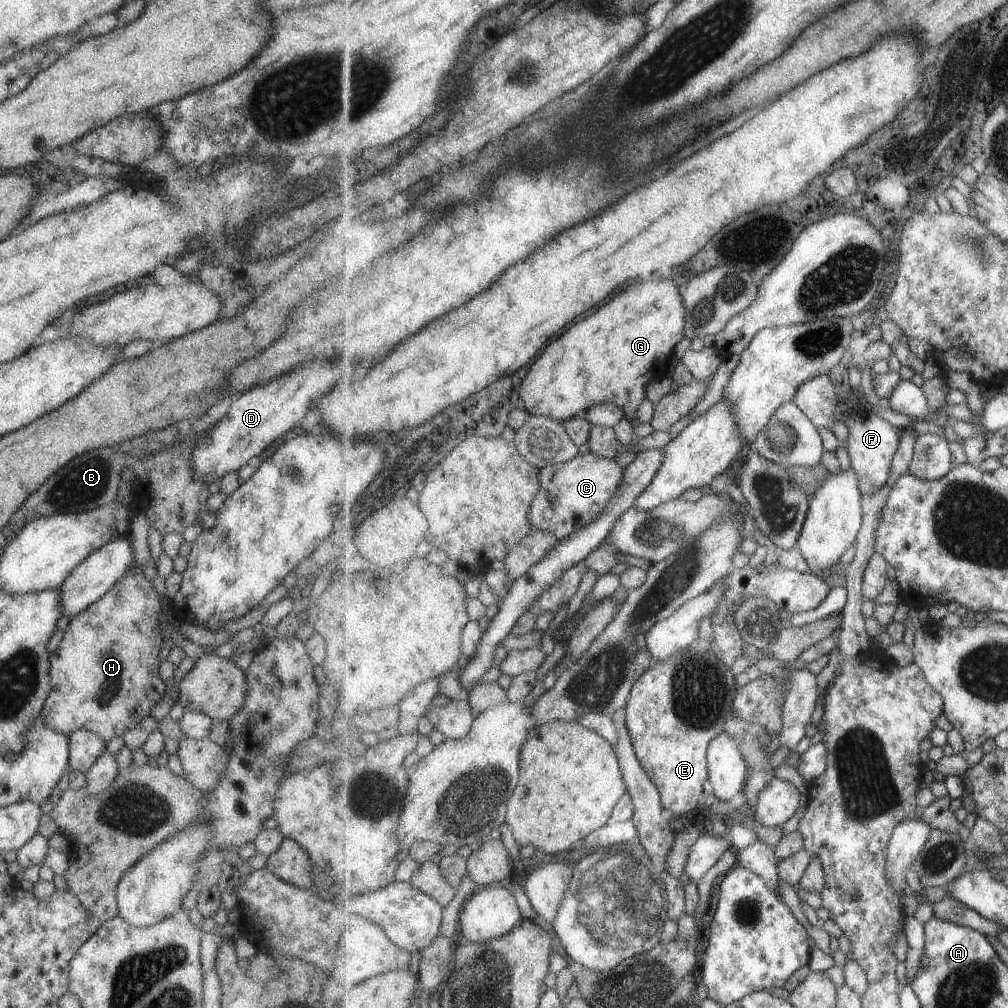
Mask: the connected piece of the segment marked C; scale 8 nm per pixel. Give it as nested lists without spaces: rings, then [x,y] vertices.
[[[579,454],[568,462],[553,464],[541,469],[541,489],[529,510],[529,522],[533,530],[547,531],[565,540],[601,518],[601,512],[609,508],[625,480],[626,468],[615,459],[594,454]]]

